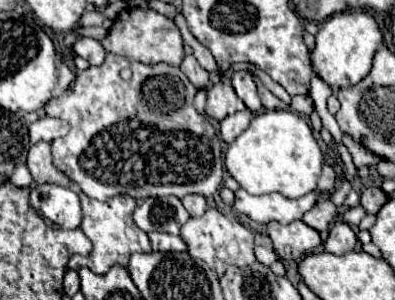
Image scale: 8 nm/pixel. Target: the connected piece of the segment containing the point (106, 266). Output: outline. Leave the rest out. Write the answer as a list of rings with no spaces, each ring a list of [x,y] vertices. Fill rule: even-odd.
[[[81,195],[81,207],[83,207],[81,229],[85,231],[85,235],[93,243],[93,251],[87,257],[73,255],[69,261],[69,269],[87,267],[97,275],[105,275],[113,265],[125,267],[133,253],[149,253],[151,245],[149,245],[147,235],[133,223],[135,205],[137,205],[137,201],[133,199],[133,205],[131,205],[131,197],[127,197],[127,195],[119,195],[107,203],[101,203],[101,201],[95,201],[91,197]],[[131,207],[133,207],[133,211],[131,211]]]

